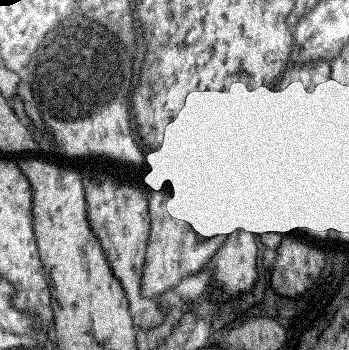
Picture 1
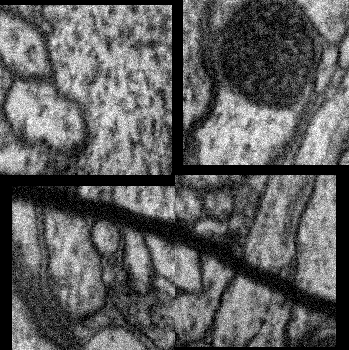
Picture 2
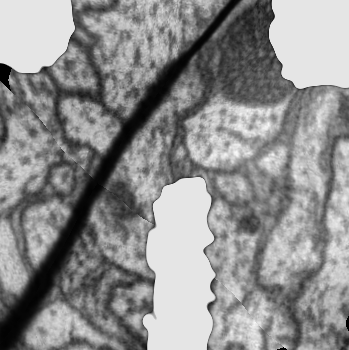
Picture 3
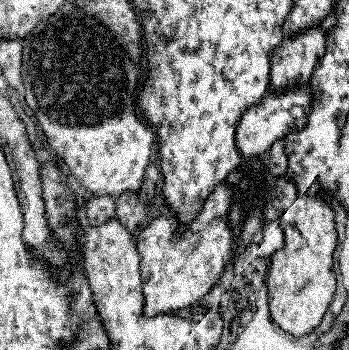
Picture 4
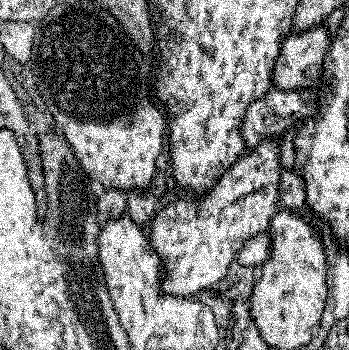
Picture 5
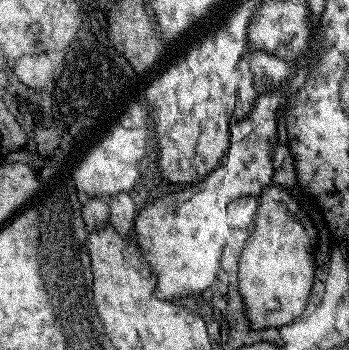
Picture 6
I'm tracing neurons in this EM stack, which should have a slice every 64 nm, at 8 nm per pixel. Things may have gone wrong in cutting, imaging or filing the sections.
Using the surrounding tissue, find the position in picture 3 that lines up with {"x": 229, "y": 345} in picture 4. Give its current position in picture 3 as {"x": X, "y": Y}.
{"x": 88, "y": 323}

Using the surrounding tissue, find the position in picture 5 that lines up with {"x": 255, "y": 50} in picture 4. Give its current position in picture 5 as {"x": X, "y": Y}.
{"x": 264, "y": 38}

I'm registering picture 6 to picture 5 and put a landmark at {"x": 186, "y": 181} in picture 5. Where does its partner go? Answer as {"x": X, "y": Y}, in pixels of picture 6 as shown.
{"x": 166, "y": 181}

